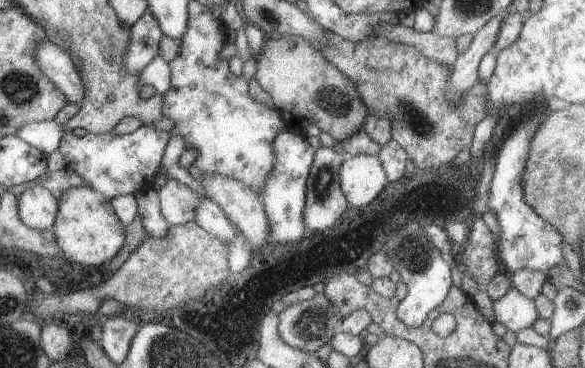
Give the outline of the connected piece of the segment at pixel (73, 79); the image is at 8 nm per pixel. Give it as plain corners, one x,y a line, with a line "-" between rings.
47,40
35,46
35,58
47,78
66,96
68,104
80,104
85,98
84,84
70,54

